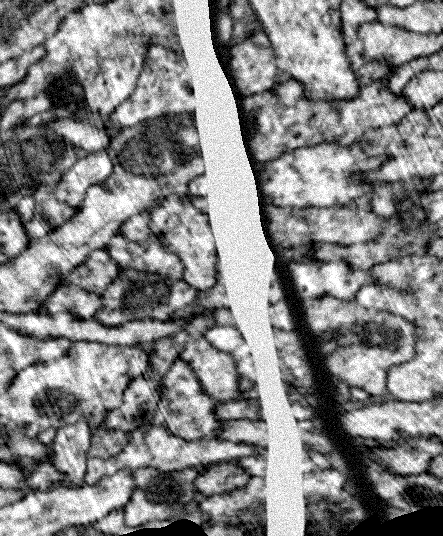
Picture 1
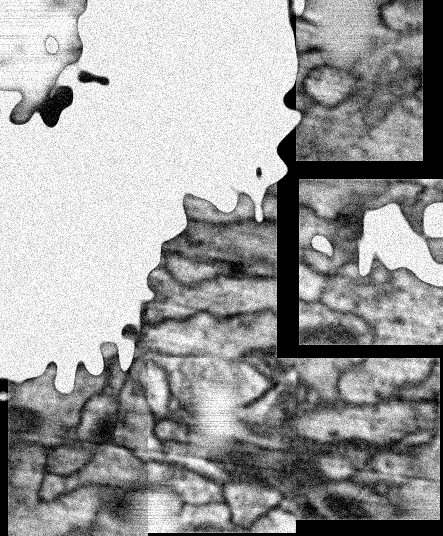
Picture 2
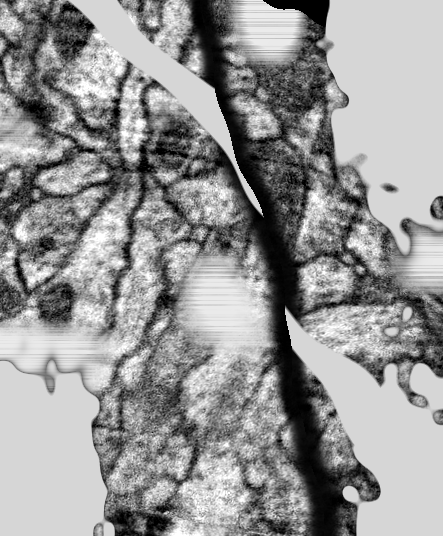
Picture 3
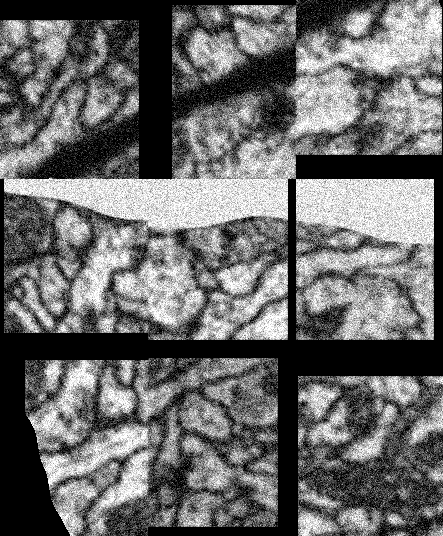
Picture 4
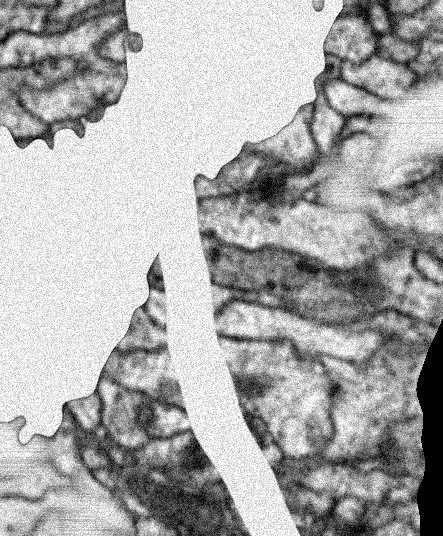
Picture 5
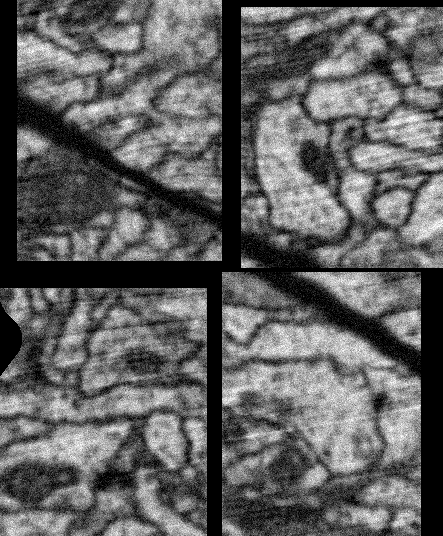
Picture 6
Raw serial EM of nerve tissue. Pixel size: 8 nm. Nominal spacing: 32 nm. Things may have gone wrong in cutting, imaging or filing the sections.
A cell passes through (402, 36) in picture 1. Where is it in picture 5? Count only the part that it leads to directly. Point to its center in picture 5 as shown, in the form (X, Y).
(348, 100)

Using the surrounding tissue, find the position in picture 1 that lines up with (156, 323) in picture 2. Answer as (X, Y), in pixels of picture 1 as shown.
(274, 301)

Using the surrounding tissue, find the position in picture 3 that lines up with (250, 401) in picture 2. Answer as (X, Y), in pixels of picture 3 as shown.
(18, 267)

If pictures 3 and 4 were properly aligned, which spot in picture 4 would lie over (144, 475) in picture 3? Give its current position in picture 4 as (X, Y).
(424, 105)

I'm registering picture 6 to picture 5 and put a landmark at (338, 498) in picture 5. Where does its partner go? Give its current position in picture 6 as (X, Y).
(395, 511)

